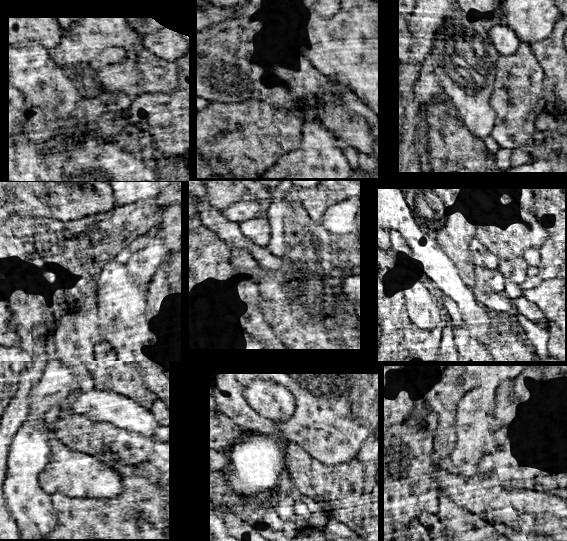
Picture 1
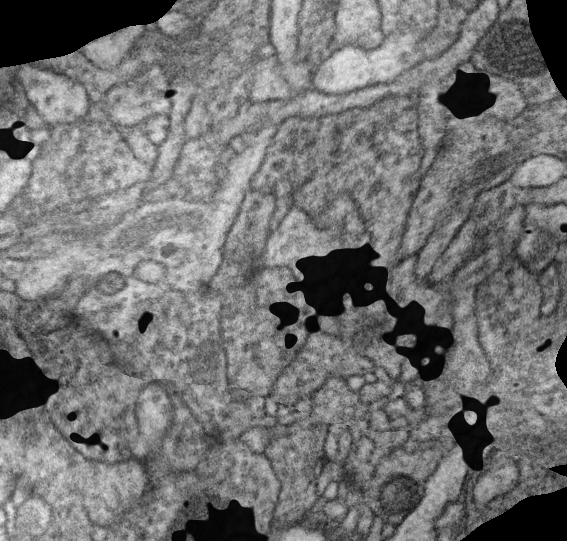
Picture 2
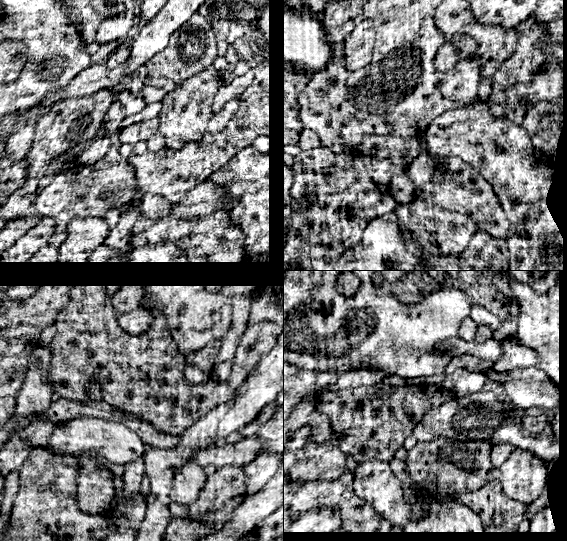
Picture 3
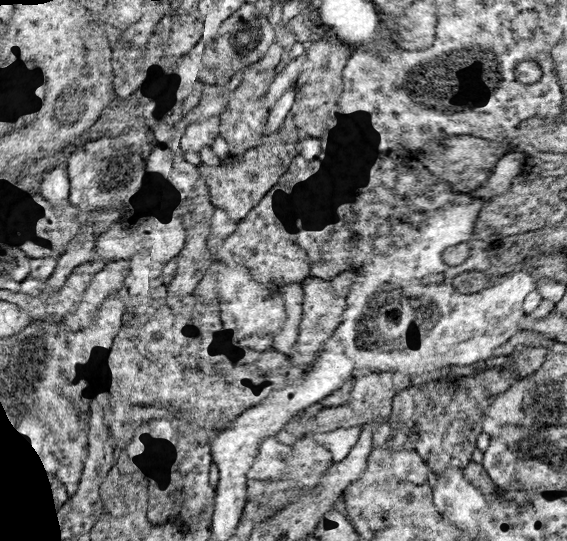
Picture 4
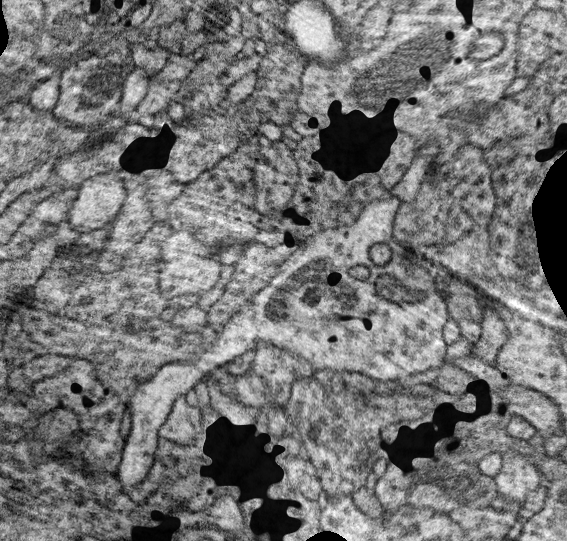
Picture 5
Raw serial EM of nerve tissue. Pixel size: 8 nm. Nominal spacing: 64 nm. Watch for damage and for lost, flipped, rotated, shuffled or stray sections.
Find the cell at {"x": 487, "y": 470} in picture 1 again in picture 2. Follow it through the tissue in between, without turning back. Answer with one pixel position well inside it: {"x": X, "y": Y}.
{"x": 351, "y": 228}

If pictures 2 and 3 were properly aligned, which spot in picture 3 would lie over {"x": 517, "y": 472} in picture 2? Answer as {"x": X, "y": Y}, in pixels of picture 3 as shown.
{"x": 95, "y": 31}

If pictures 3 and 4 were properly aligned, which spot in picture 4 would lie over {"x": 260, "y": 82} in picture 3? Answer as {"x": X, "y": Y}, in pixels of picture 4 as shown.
{"x": 315, "y": 65}

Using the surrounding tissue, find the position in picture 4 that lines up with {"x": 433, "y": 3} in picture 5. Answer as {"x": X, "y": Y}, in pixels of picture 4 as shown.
{"x": 475, "y": 20}

